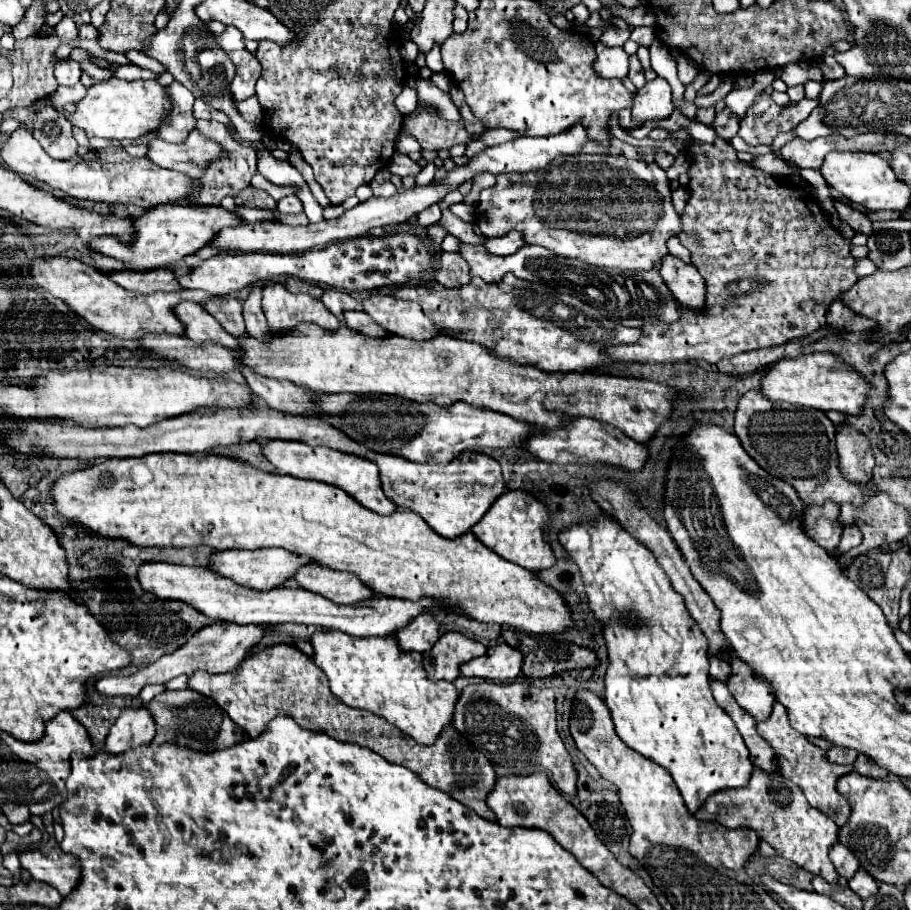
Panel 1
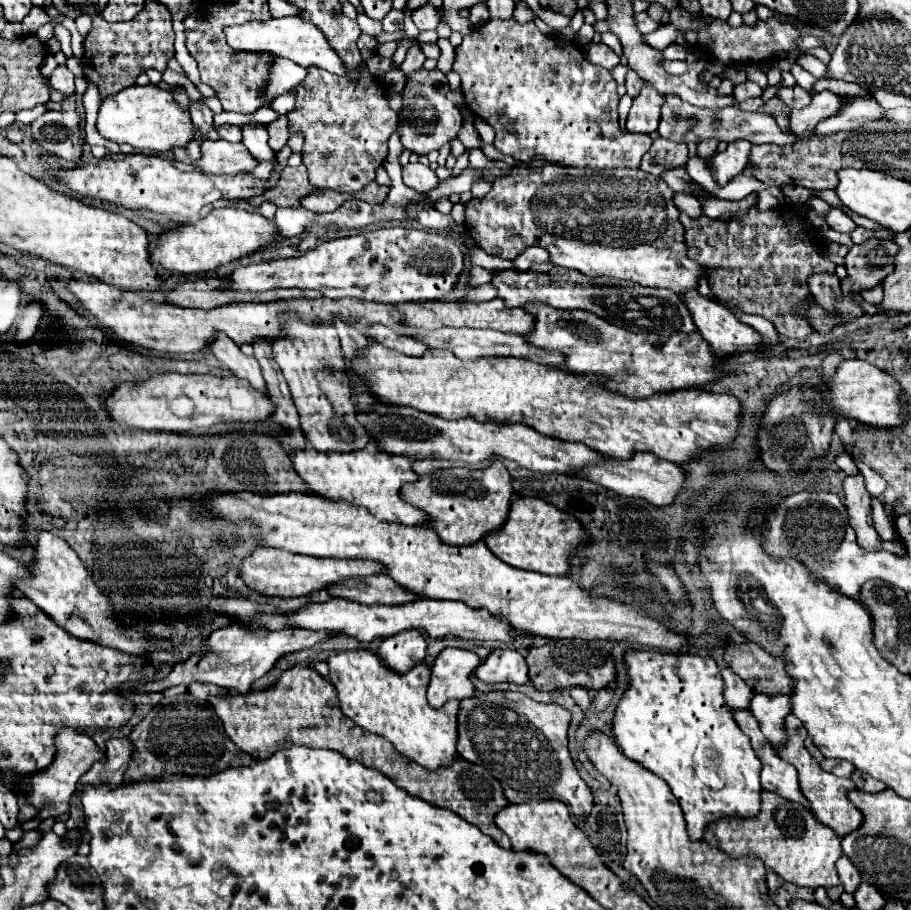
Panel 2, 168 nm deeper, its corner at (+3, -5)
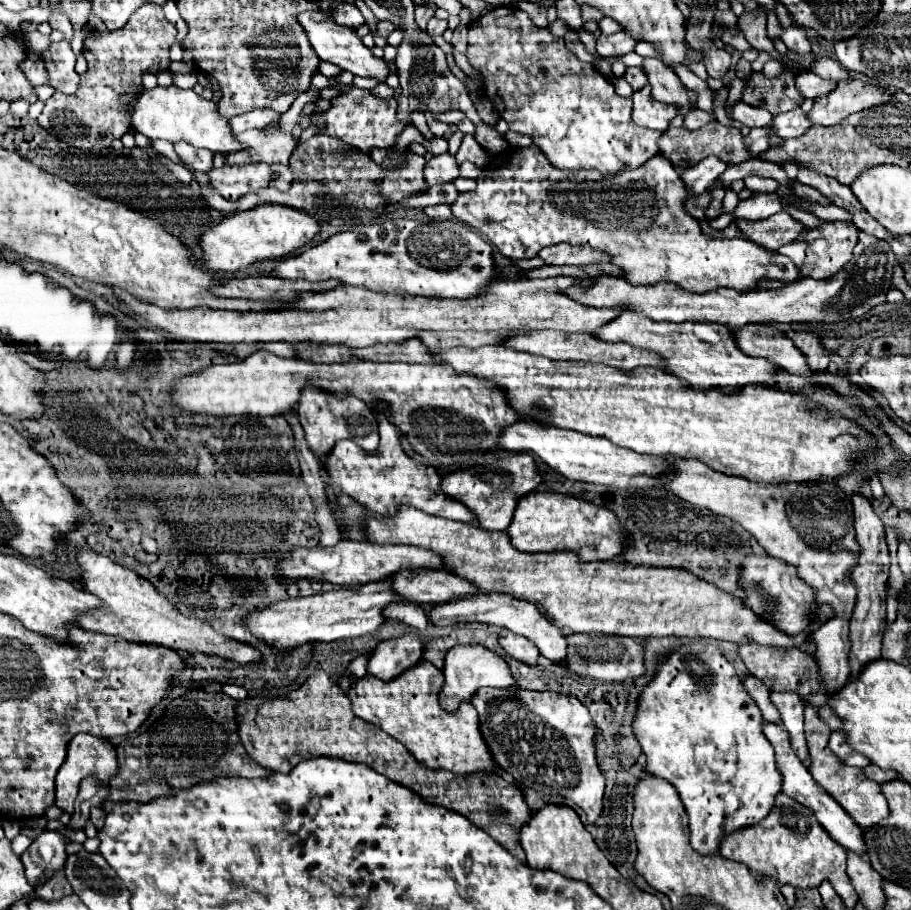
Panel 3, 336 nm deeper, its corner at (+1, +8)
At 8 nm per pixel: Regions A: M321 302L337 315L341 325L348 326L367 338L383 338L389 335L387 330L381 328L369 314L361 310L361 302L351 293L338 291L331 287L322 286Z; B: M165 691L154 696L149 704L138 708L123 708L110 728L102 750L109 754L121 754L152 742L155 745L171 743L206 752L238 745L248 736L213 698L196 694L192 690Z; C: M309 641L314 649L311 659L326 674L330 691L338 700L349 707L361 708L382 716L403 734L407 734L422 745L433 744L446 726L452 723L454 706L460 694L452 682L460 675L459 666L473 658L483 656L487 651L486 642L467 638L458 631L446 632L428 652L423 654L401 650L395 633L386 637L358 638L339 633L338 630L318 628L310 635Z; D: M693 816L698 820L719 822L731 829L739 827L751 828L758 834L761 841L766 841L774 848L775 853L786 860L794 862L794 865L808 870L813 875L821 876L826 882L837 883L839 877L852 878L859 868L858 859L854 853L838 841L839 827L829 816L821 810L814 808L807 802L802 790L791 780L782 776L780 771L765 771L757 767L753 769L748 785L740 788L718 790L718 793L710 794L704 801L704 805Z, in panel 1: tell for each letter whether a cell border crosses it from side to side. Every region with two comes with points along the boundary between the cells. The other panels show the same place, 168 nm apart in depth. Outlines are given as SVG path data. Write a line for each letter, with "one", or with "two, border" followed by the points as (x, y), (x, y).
A: two, border (360, 310), (346, 310), (342, 314), (345, 324)
B: two, border (145, 705), (155, 725), (155, 734), (151, 739), (152, 741)
C: two, border (422, 654), (423, 668), (432, 680), (449, 680), (451, 682)
D: two, border (836, 840), (828, 849), (828, 856), (839, 876)

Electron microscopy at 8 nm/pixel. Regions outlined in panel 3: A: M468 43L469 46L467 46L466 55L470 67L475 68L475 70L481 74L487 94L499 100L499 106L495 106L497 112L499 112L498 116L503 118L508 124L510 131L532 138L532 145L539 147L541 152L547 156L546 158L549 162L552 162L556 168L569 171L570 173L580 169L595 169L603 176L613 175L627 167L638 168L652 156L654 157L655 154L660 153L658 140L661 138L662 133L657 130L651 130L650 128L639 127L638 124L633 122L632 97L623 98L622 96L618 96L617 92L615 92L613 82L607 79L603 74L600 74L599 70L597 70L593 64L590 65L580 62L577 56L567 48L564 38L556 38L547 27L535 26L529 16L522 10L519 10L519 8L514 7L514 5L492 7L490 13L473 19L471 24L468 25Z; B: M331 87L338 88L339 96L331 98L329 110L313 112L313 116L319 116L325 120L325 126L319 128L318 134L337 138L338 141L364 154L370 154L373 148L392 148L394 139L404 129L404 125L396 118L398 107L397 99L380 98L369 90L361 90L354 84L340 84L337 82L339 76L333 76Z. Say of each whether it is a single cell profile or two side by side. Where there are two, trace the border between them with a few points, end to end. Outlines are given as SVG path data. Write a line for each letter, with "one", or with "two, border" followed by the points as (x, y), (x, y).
A: one
B: one

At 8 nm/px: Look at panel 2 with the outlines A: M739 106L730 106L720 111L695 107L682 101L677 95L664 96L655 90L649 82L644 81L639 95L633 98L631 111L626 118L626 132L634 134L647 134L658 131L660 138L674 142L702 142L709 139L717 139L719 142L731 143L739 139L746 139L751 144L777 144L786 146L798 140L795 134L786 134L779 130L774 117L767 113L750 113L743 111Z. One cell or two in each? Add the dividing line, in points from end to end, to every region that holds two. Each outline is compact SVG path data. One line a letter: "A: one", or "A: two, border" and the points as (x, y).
A: two, border (665, 96), (660, 108), (658, 130)

